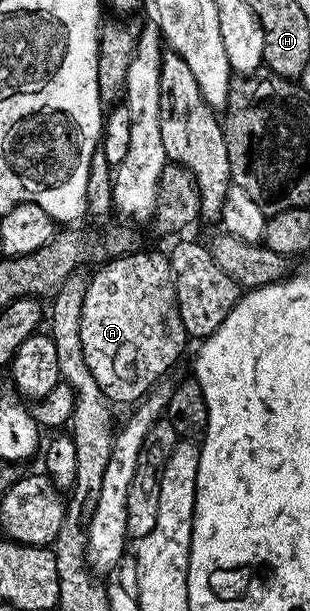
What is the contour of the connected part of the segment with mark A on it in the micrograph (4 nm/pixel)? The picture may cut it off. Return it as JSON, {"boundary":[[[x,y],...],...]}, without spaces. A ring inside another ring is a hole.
{"boundary":[[[145,251],[139,255],[133,254],[126,253],[110,258],[105,261],[105,264],[97,272],[92,272],[87,285],[87,293],[83,297],[83,317],[79,321],[79,341],[83,343],[83,357],[87,361],[87,369],[91,373],[91,377],[95,377],[95,381],[101,387],[101,394],[113,405],[118,405],[117,403],[130,403],[130,405],[133,405],[144,399],[154,387],[164,380],[161,378],[168,373],[169,367],[176,365],[177,358],[184,353],[185,342],[187,342],[187,336],[183,329],[183,317],[179,317],[179,301],[175,289],[175,277],[169,264],[169,255],[165,253],[163,255],[148,255]]]}

